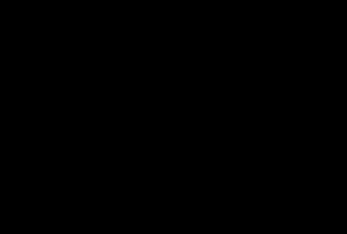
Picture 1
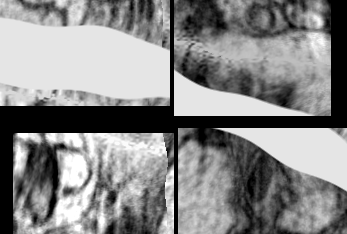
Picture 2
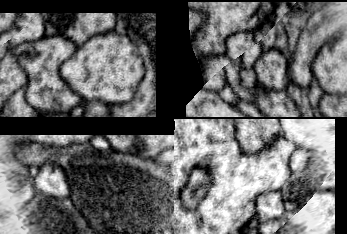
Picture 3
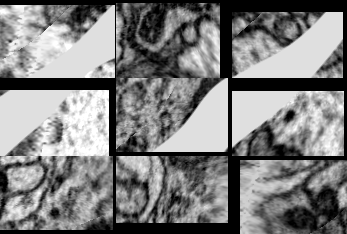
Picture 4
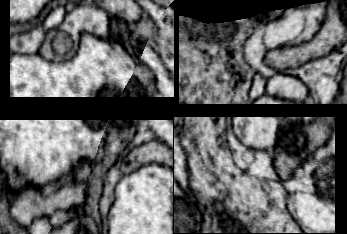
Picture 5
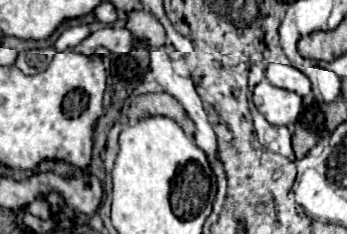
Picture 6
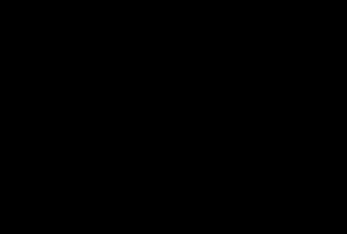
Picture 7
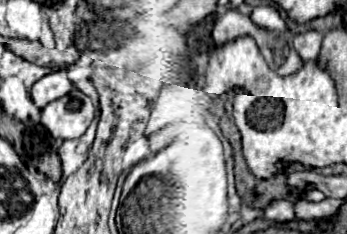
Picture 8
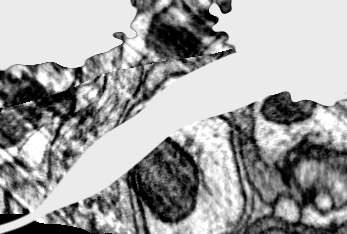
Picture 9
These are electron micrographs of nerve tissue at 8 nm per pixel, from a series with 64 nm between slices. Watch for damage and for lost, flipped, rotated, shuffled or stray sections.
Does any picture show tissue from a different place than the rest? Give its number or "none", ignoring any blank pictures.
3

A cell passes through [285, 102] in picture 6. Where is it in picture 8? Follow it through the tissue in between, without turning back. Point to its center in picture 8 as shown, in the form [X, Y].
[68, 119]

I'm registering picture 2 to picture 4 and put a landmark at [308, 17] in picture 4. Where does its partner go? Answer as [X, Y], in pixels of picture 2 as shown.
[284, 6]

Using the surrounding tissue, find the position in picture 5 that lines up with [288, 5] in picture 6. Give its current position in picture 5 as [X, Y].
[259, 25]

